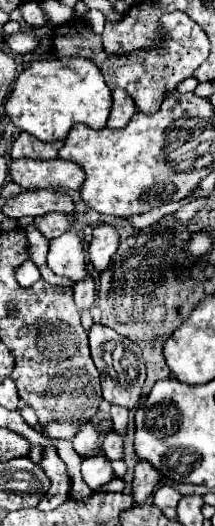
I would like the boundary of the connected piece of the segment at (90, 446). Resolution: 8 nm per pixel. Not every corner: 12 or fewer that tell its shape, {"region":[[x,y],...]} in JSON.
{"region":[[83,423],[73,437],[81,457],[103,455],[97,449],[97,427]]}

